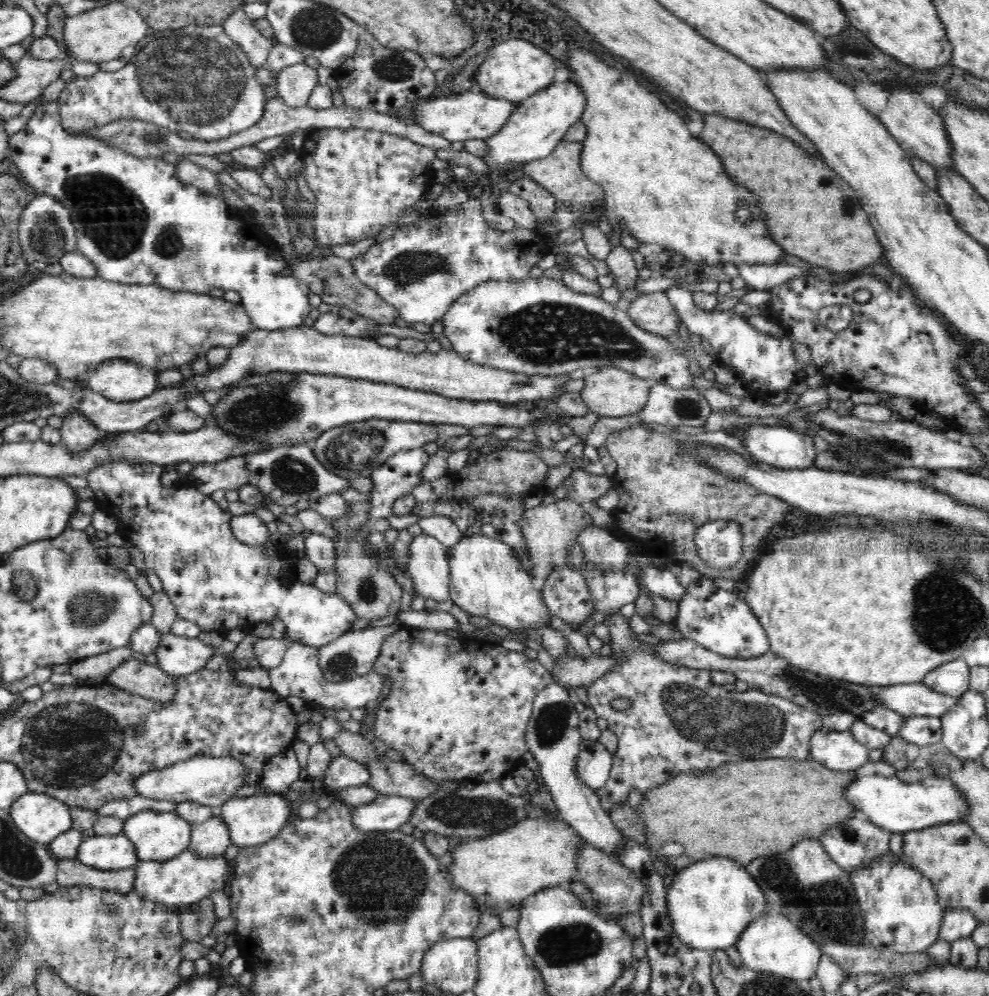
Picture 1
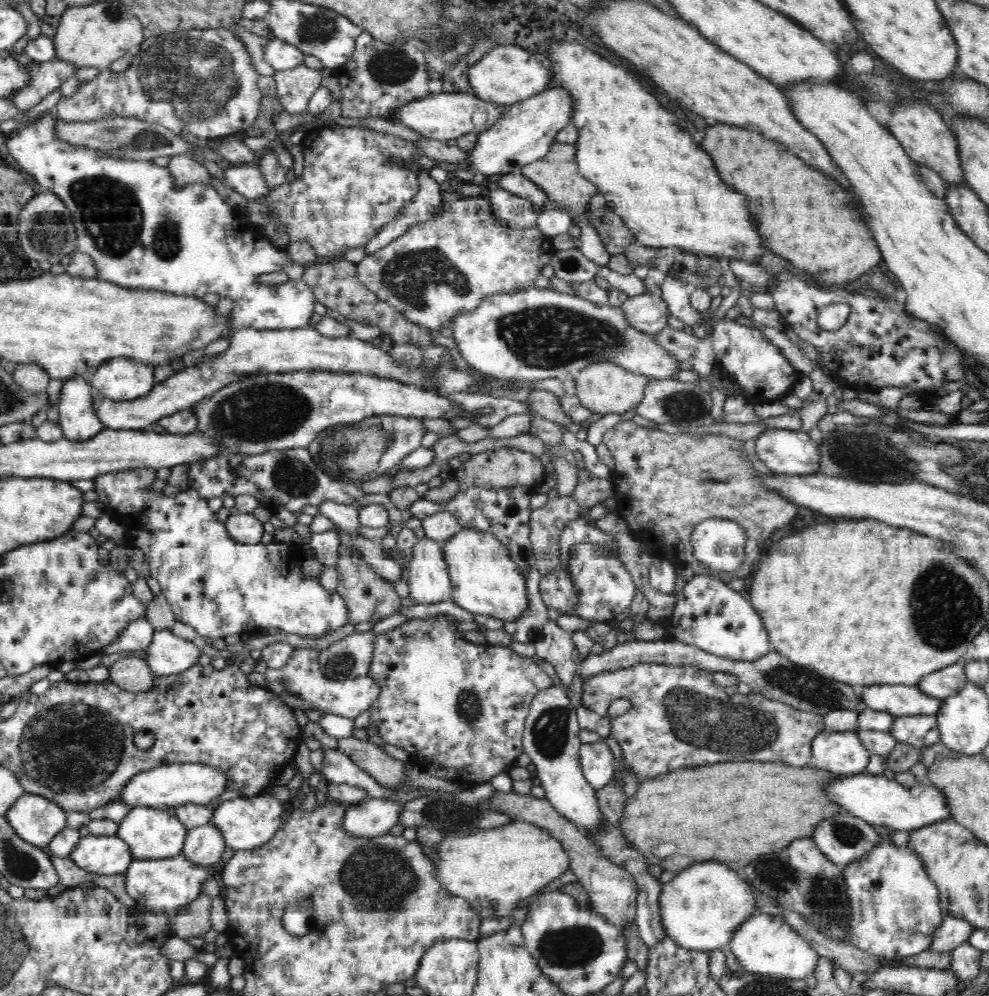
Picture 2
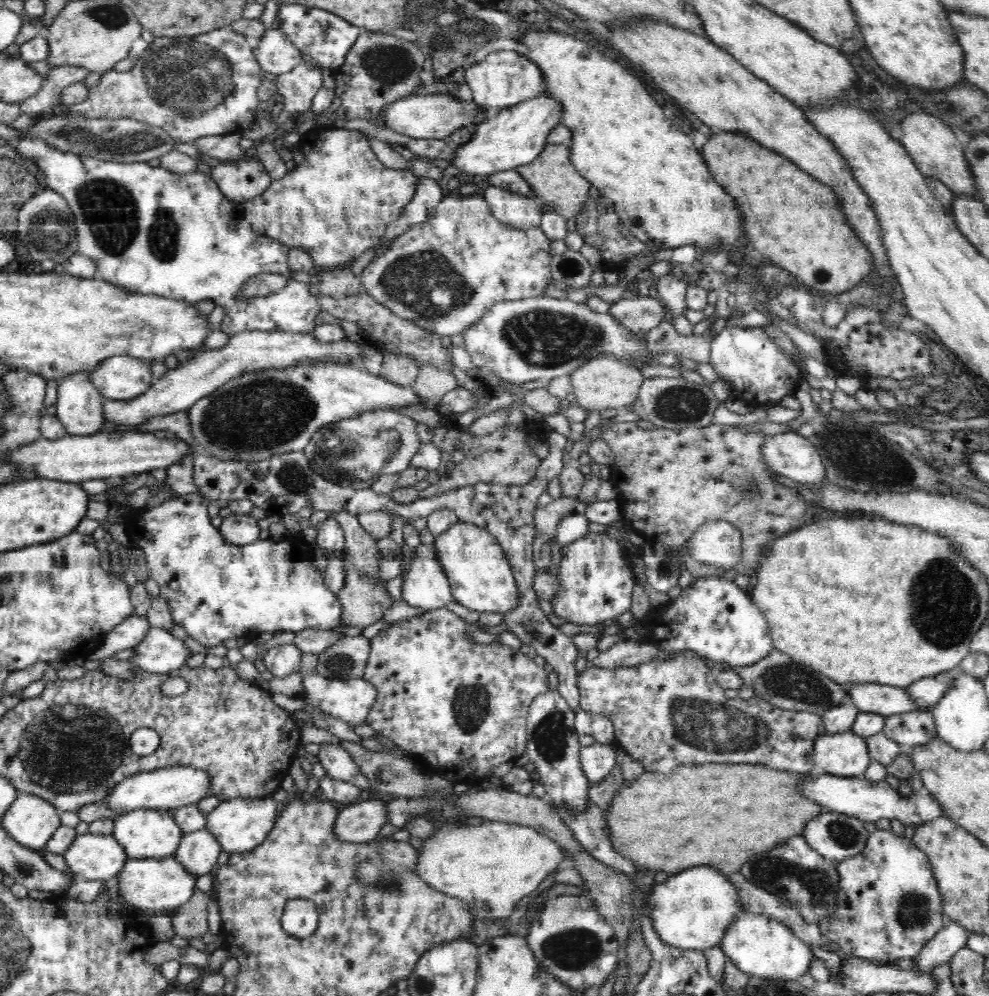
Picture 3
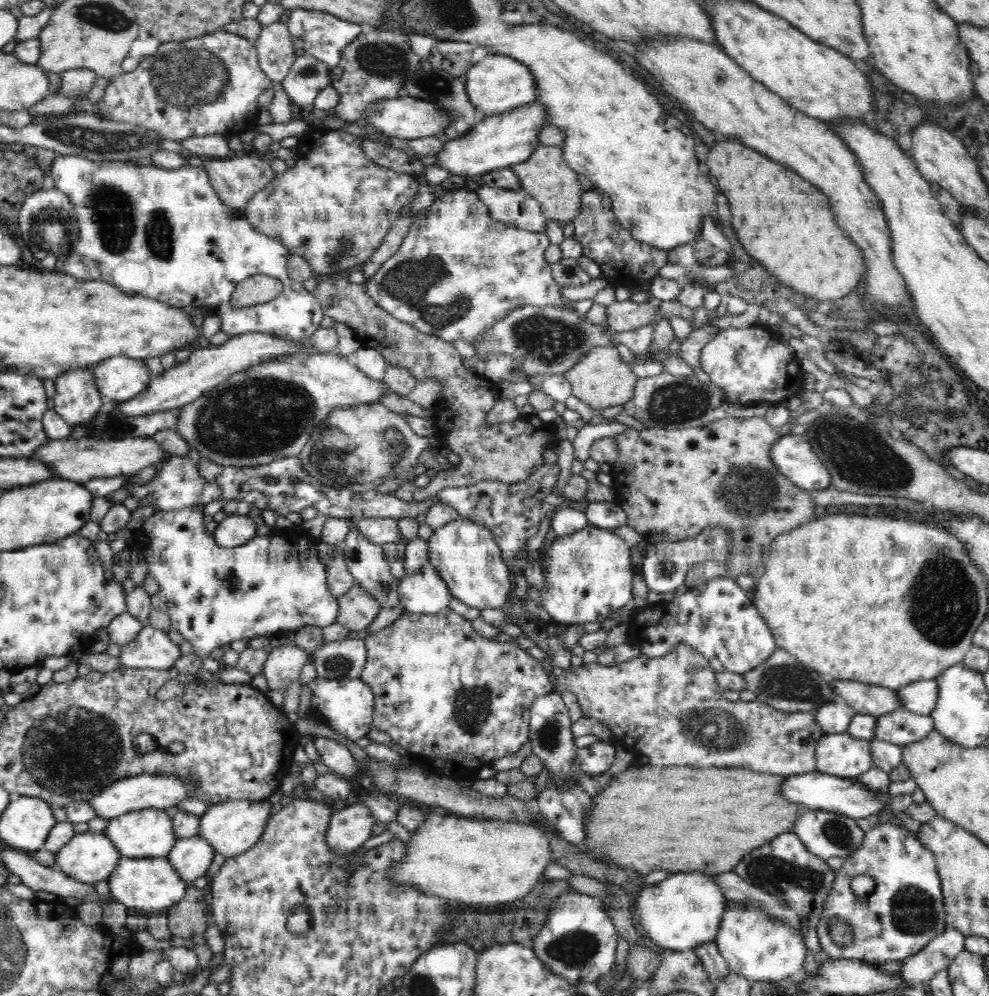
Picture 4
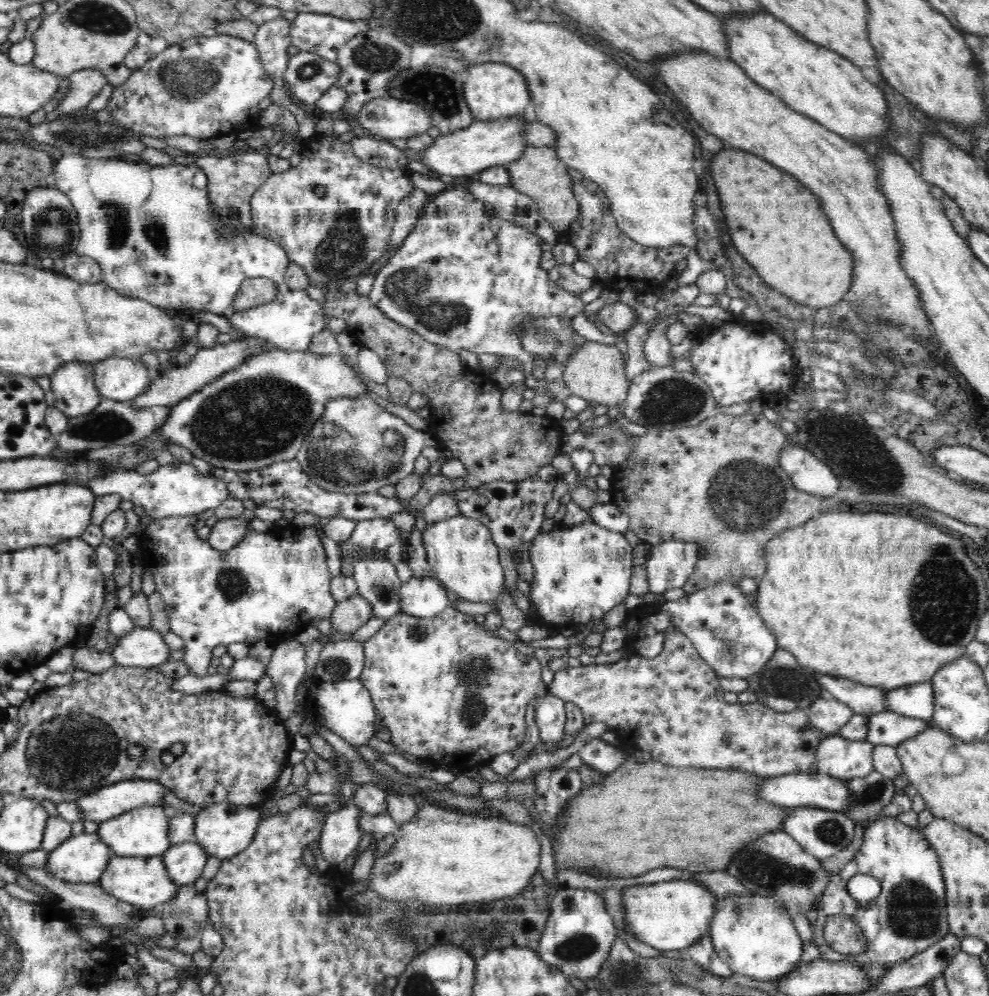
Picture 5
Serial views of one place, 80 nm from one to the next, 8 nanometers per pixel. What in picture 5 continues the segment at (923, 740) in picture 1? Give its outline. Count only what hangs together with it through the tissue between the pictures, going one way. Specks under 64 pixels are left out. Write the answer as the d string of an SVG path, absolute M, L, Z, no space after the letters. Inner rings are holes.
M882 711L868 717L868 732L865 740L874 747L879 745L896 746L915 737L927 727L931 720L902 716L897 712Z

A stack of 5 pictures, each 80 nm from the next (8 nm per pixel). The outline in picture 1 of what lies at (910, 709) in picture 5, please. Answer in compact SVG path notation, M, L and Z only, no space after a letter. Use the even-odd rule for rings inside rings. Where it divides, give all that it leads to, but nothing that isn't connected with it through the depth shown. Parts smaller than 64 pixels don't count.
M958 658L932 670L924 679L926 687L948 696L960 697L969 690L970 666Z

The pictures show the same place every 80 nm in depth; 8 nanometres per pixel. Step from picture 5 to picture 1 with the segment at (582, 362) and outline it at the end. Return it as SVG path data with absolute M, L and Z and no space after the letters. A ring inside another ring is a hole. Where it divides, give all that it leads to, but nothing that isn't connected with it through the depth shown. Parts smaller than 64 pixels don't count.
M600 367L593 374L585 376L580 391L584 404L591 413L601 417L619 418L628 415L640 414L645 409L646 401L649 398L650 388L657 383L654 379L643 379L632 373L627 373L618 367Z

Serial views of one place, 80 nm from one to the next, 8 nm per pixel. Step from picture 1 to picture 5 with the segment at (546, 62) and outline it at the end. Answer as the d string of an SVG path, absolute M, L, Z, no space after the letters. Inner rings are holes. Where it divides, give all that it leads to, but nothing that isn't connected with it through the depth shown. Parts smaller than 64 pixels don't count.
M484 62L469 64L464 73L464 100L476 121L500 120L506 117L522 115L530 102L530 93L523 77L513 66L505 62Z

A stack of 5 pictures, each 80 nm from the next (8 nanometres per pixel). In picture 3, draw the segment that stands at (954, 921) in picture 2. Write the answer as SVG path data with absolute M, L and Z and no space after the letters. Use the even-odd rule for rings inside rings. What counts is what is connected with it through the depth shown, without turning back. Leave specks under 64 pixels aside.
M946 922L942 930L930 939L920 953L913 956L915 970L920 972L932 972L936 966L949 963L960 948L967 946L967 940L971 932L966 930L960 922Z

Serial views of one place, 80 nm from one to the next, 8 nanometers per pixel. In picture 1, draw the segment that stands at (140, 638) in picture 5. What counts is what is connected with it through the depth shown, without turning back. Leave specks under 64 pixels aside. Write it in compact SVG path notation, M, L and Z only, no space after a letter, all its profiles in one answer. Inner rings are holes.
M161 634L160 644L154 652L156 666L159 666L172 677L188 676L192 672L200 672L206 661L216 654L212 648L198 638L186 638L175 634Z

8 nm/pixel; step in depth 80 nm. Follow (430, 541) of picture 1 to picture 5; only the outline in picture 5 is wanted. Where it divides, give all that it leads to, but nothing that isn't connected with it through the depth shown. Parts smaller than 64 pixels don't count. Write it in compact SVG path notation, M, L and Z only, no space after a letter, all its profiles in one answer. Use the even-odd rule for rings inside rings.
M412 576L408 582L401 583L399 602L401 613L434 619L449 606L446 588L435 577Z

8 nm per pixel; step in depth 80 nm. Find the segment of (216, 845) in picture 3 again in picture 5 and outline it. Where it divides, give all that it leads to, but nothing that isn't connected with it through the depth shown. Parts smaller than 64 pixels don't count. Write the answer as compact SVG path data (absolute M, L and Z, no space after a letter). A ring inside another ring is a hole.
M196 841L171 846L161 855L166 874L178 886L192 885L202 876L209 854Z

